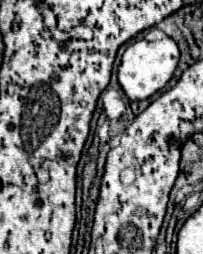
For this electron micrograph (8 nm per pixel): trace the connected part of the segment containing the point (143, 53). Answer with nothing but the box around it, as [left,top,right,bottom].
[117,37,179,101]

